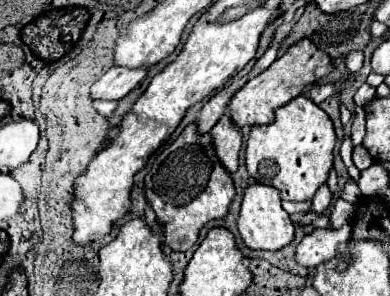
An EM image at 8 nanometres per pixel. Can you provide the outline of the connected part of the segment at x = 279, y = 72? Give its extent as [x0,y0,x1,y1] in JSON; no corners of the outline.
[230,39,334,127]

